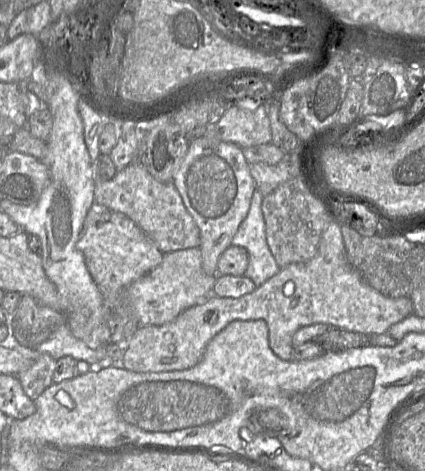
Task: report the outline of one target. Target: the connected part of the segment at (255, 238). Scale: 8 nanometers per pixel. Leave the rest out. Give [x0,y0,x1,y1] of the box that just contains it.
[231,189,281,287]

